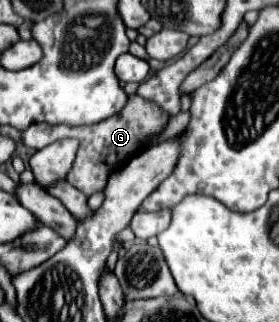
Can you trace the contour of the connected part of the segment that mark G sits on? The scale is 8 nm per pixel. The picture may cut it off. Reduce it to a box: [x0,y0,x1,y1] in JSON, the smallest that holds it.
[20,94,168,196]

